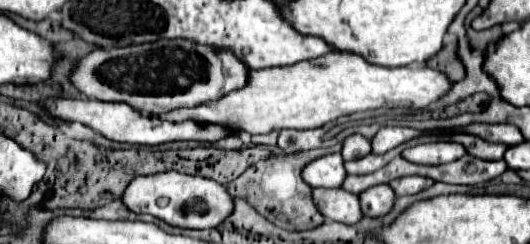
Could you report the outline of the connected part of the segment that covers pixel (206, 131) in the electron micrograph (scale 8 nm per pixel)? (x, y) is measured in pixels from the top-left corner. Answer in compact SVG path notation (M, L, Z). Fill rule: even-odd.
M55 98L55 100L47 100L47 102L55 102L57 108L53 112L53 116L67 120L67 122L81 122L89 128L93 128L95 132L103 134L109 140L115 142L127 142L127 144L147 144L147 146L157 146L163 142L173 142L173 140L199 140L199 142L217 142L225 136L235 134L235 130L221 126L221 124L205 124L201 126L201 122L165 122L161 118L155 116L145 116L139 110L135 110L133 106L125 104L125 102L99 102L99 100L65 100L65 98Z

